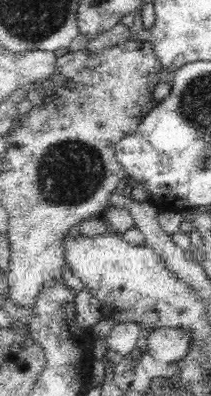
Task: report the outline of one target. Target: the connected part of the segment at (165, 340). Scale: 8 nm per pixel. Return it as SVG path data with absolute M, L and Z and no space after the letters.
M185 328L155 329L147 336L147 349L157 362L171 364L191 350L191 333Z

